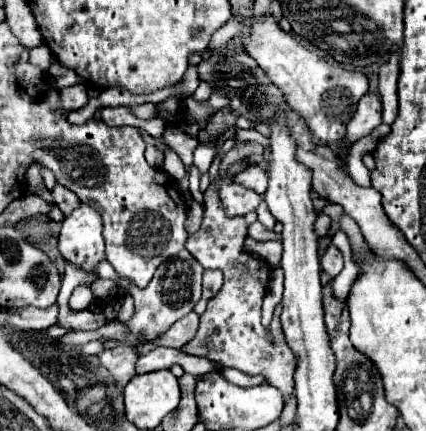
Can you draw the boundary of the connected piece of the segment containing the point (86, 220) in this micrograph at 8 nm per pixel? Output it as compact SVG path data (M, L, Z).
M80 203L64 221L58 249L62 257L84 271L94 271L96 263L104 259L102 217L96 209Z

